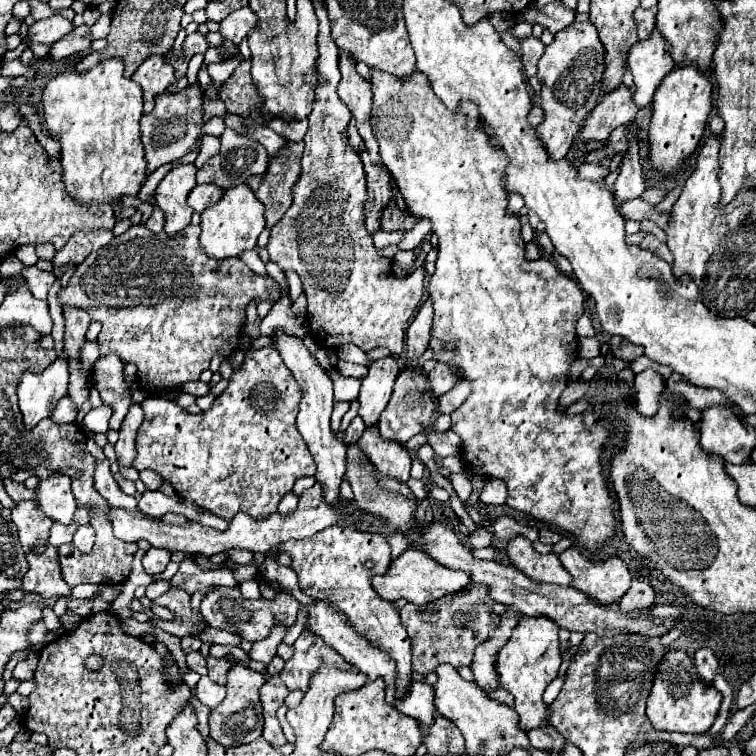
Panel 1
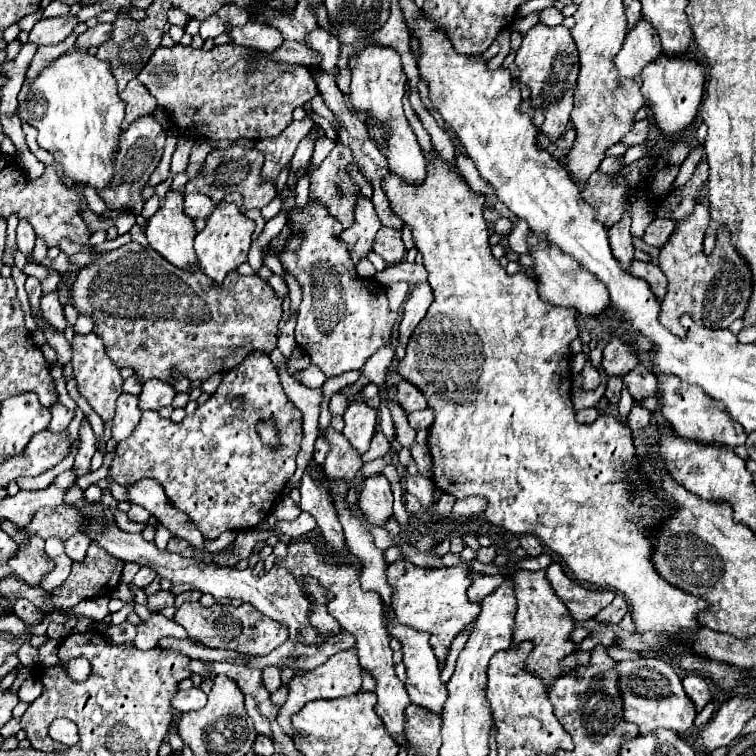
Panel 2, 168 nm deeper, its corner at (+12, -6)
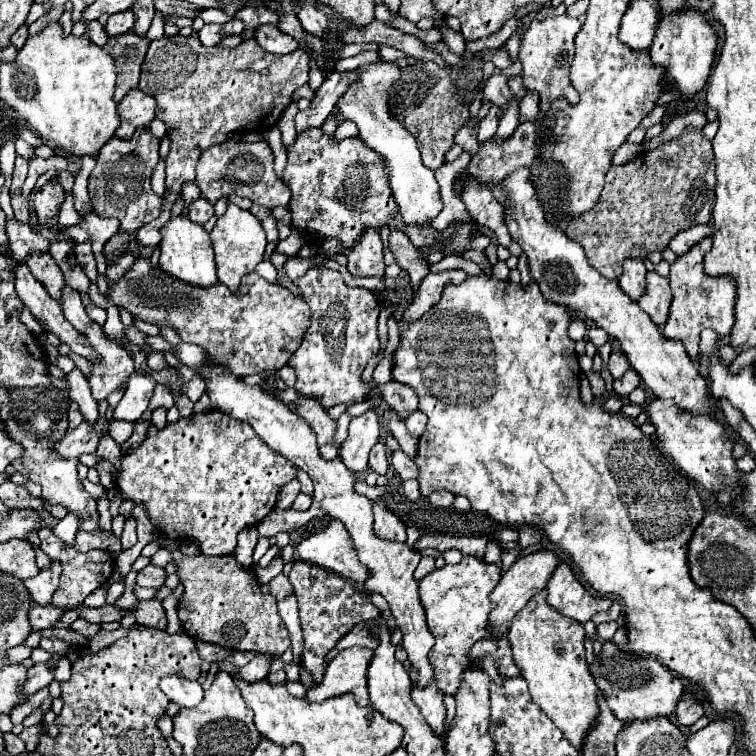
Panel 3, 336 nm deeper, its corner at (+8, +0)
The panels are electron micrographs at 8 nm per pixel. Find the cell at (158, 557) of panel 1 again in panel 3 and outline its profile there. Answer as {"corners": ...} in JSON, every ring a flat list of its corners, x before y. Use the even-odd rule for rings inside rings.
{"corners":[[148,564,146,568,142,568,136,578,138,586,148,586,148,588,160,588,164,584,164,580,166,580,164,568,158,568,154,564]]}

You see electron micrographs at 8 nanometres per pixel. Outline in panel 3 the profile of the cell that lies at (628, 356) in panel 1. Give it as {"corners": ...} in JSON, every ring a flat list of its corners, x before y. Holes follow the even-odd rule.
{"corners":[[616,350,616,352,612,352,612,354,610,354,608,370,610,370,610,374,612,374,614,378,620,378,628,368,630,368,630,362,628,362,628,358,626,358,626,354,624,354,624,352]]}

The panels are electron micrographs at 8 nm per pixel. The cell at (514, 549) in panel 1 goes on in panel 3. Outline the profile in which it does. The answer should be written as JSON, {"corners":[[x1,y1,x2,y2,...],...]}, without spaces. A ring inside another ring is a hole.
{"corners":[[546,590,538,592,512,620,508,630,514,664,526,678,532,702,564,732,564,736,580,750,586,732,590,730,596,706,596,682,584,658,584,628,574,620,566,620,558,610,548,606]]}

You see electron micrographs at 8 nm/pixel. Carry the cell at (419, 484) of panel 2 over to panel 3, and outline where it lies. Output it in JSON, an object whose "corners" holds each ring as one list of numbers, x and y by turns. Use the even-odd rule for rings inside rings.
{"corners":[[402,450,392,452,392,466,396,468,402,480,416,480,420,476,420,470,414,464,414,460,410,460]]}

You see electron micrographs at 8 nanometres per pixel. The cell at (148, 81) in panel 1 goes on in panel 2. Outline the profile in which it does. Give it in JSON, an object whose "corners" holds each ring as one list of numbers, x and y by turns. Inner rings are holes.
{"corners":[[134,78,128,82,126,90,120,92,120,100,126,104,126,118,122,122,122,130,126,130,136,118,148,116,156,110,156,98]]}

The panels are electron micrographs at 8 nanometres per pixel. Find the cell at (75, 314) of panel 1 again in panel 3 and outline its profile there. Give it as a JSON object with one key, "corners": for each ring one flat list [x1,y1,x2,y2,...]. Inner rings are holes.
{"corners":[[34,252,28,258,28,268,32,270,32,276,36,280,42,282,42,286,46,288,48,296,54,298,56,302,62,302,62,288,64,288,64,274,58,268,58,264,54,262,54,258,46,252,46,254,38,254],[60,282,60,284,58,284]]}

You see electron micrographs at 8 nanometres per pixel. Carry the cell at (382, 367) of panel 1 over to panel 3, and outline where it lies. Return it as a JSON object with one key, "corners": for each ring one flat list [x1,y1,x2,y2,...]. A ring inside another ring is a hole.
{"corners":[[376,410,352,418,348,438,342,442,340,460,352,472,362,472,368,468,368,454,380,438,380,422]]}

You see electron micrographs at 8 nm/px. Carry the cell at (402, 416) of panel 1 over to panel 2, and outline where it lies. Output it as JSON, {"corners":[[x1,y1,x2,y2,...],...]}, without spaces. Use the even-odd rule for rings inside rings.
{"corners":[[376,432,374,438,372,438,372,444,370,444,370,450,362,456,364,462,372,462,376,458,382,458,386,456,386,452,390,450,390,442,386,440,386,436,382,432]]}

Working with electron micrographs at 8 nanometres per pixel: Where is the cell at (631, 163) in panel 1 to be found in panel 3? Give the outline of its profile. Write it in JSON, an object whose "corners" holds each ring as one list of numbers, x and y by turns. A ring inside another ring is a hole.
{"corners":[[626,258,624,266,622,266,622,276,620,276,620,288,632,298,638,300,640,294,644,292,644,274,646,274,646,266,642,262,642,258]]}

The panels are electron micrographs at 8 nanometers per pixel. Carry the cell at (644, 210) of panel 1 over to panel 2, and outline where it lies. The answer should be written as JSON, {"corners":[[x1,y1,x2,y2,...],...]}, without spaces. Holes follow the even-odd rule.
{"corners":[[656,218,644,234,644,242,648,246,656,246,662,248,668,242,668,236,672,236,672,232,676,230,676,222,674,220,664,220,664,218]]}

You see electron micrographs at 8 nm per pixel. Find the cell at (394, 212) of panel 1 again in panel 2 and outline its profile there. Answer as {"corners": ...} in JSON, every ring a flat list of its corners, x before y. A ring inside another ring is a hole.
{"corners":[[382,226,376,234,374,252,380,254,386,260,388,266,402,262,404,254,406,254,406,248,404,248,404,242,402,242,402,232]]}

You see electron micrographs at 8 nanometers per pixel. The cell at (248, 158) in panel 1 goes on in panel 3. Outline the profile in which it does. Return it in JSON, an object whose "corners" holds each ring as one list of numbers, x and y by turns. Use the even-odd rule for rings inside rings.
{"corners":[[228,140,212,150,204,150,200,156,200,166,196,168,196,184,208,202,216,204,218,198,238,194,250,198,258,206,274,210,276,206,288,206,290,190,274,172,274,154,264,140,258,142,236,142]]}

